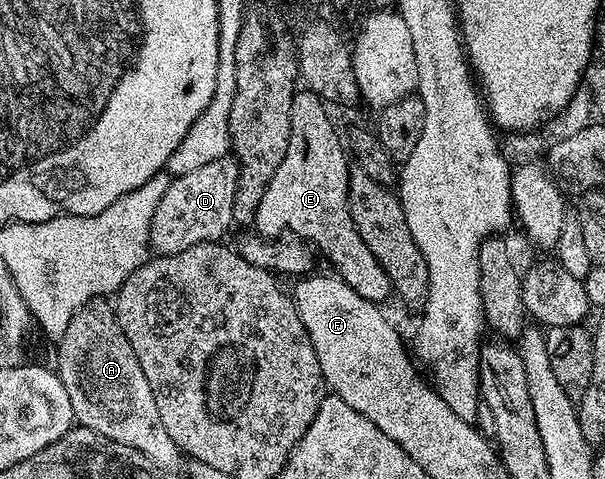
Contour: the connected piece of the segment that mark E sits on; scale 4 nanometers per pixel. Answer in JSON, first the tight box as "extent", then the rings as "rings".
{"extent":[253,90,393,304],"rings":[[[296,90],[291,106],[289,149],[285,149],[285,157],[281,165],[277,165],[277,173],[273,173],[273,181],[269,181],[265,197],[261,197],[261,205],[257,205],[253,227],[263,237],[279,237],[282,231],[292,231],[295,234],[292,236],[310,241],[317,251],[319,246],[320,253],[336,267],[332,268],[339,278],[361,293],[361,297],[382,304],[393,288],[385,269],[381,269],[373,253],[369,253],[351,220],[347,208],[349,155],[344,140],[327,116],[327,107],[328,104],[311,91]]]}

